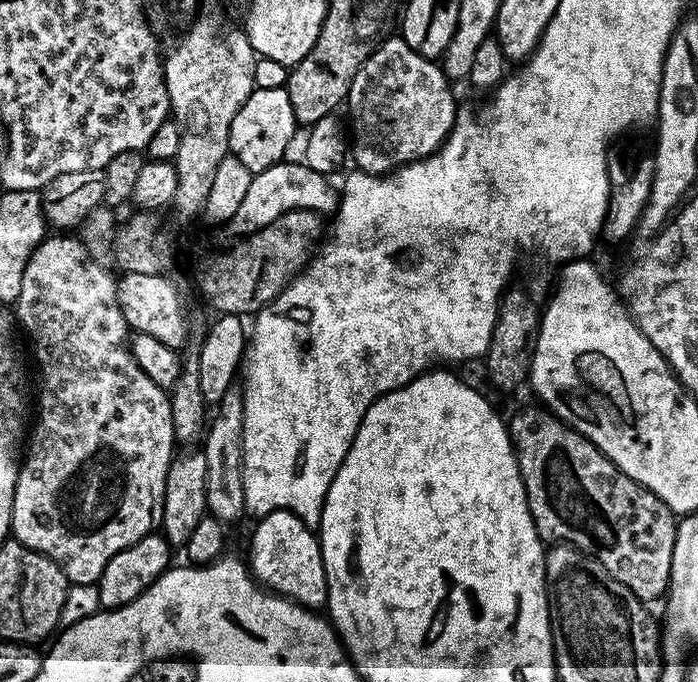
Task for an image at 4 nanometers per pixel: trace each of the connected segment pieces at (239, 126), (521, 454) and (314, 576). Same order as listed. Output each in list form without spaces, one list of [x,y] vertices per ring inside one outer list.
[[[255,87],[246,102],[242,102],[238,114],[234,114],[234,122],[230,122],[228,150],[238,162],[242,162],[242,166],[246,166],[246,170],[255,174],[285,159],[284,151],[291,146],[292,135],[296,131],[298,125],[290,106],[287,87]]]
[[[535,407],[522,409],[510,420],[510,431],[512,444],[516,447],[520,480],[524,484],[530,514],[541,540],[571,544],[573,548],[587,552],[639,600],[651,602],[659,596],[661,599],[668,590],[677,517],[653,492],[622,474],[622,470],[602,455],[583,432],[577,432],[571,423],[563,424],[558,417],[551,416],[547,407]]]
[[[281,508],[259,517],[255,523],[250,571],[256,583],[278,596],[287,596],[304,608],[323,609],[328,599],[328,587],[317,533],[307,528],[302,518]]]

